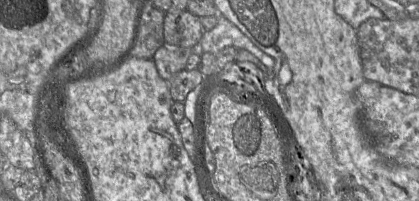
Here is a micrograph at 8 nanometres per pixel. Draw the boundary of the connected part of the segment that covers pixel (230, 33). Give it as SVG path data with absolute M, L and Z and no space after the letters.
M224 16L218 19L217 25L213 29L204 32L201 40L196 45L195 53L212 53L215 55L226 47L249 51L267 67L268 75L274 70L274 58L256 47L237 26Z

